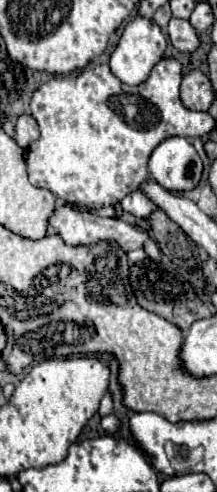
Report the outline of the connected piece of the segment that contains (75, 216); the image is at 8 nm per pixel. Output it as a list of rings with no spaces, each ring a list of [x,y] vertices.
[[[68,203],[54,209],[52,217],[48,219],[48,225],[64,239],[66,245],[72,245],[72,247],[76,247],[76,245],[94,245],[94,243],[100,243],[100,241],[116,241],[128,253],[132,249],[144,247],[144,243],[148,239],[146,233],[134,229],[130,223],[126,223],[122,219],[116,219],[116,217],[98,217],[94,213],[88,213],[86,209],[80,211],[78,207],[68,205]]]

